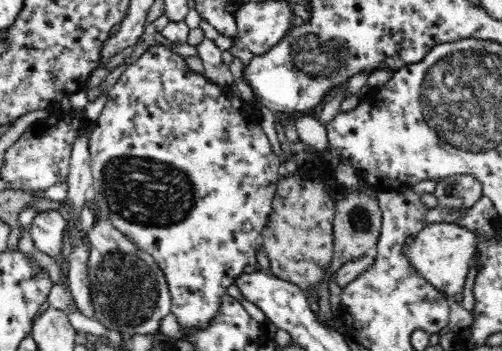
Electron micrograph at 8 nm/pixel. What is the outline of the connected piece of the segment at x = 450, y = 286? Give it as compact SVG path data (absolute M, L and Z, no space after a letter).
M428 223L415 236L410 244L407 258L411 267L426 282L447 296L456 295L464 289L464 282L477 250L475 232L456 223Z

